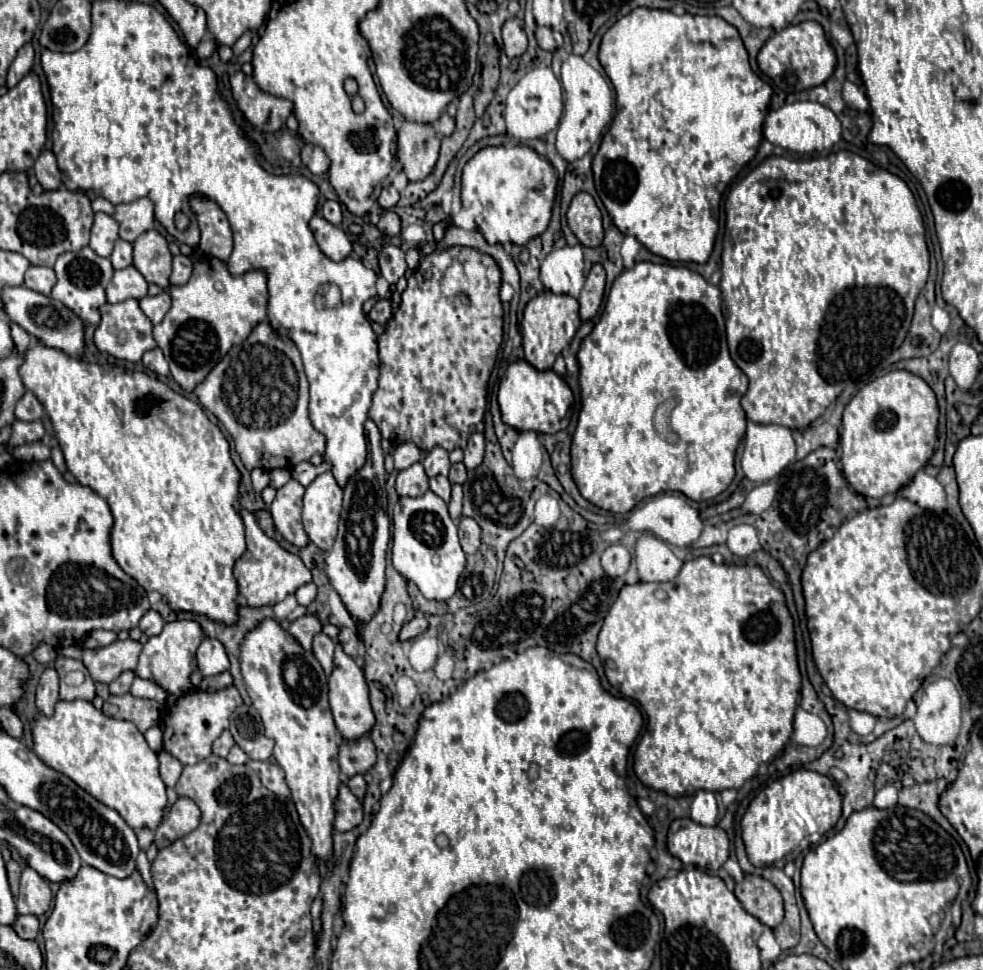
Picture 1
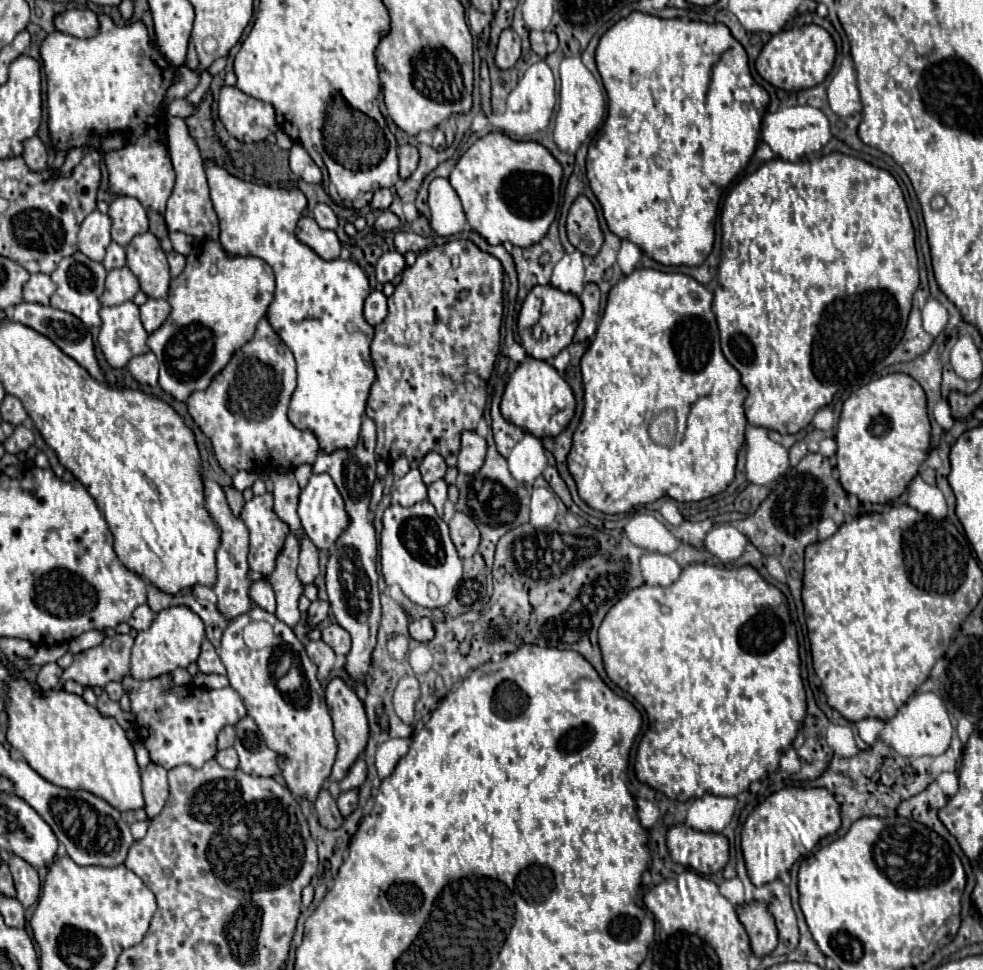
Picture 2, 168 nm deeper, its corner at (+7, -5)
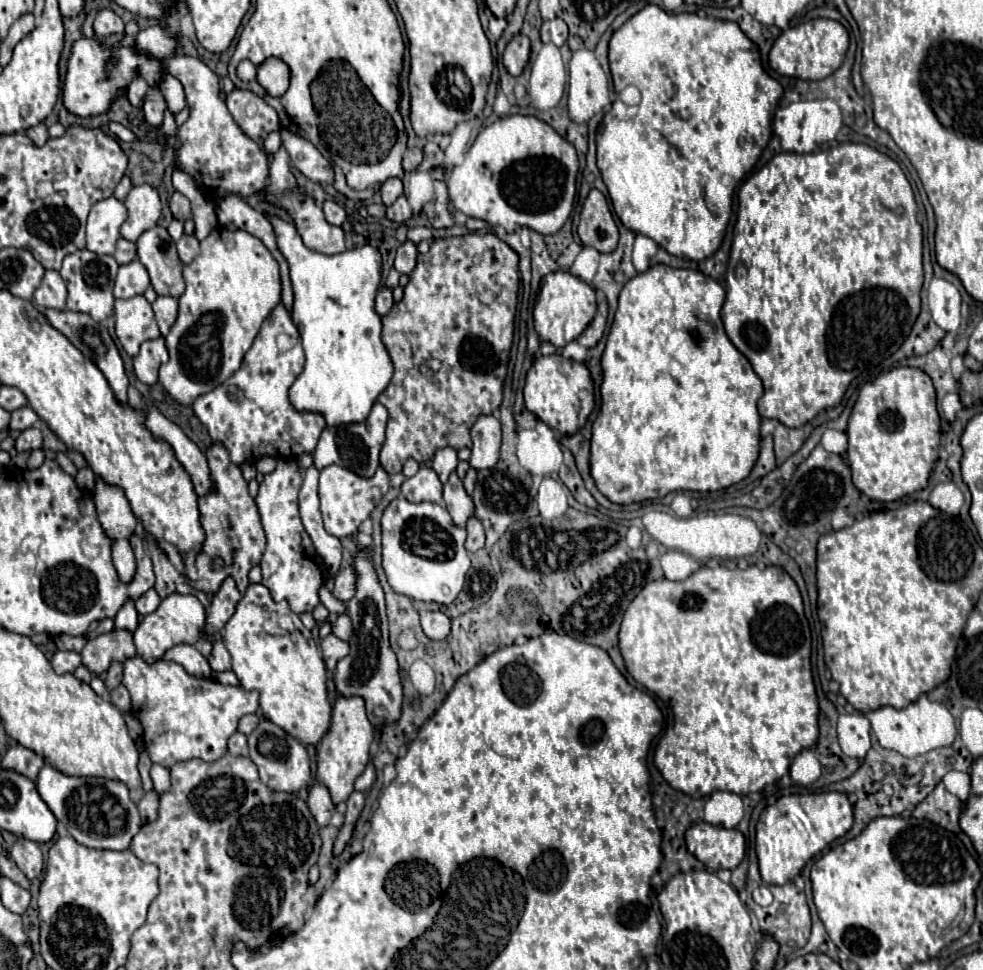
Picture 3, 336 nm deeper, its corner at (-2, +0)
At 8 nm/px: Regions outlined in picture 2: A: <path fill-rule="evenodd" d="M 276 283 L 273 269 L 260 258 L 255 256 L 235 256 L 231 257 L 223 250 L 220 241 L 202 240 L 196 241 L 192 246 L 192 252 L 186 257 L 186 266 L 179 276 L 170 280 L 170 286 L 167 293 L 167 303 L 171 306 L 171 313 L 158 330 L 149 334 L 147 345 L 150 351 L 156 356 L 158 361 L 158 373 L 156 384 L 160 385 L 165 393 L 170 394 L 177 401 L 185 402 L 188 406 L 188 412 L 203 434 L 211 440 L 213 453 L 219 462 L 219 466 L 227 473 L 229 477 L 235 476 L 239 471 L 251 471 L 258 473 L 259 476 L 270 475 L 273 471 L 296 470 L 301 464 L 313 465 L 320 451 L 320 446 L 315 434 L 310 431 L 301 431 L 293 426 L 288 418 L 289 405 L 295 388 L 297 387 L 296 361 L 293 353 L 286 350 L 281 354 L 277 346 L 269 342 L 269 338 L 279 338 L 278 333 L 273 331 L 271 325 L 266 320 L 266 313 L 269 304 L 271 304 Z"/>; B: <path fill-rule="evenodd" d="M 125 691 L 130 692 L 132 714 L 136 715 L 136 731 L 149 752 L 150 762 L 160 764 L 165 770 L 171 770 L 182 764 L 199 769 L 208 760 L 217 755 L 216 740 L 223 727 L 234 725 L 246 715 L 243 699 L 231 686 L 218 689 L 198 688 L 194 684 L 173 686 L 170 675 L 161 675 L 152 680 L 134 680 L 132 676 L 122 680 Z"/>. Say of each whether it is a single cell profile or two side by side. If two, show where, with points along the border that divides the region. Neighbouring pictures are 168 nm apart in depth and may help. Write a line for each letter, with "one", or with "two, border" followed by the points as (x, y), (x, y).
A: two, border (265, 317), (256, 324), (250, 338), (232, 354), (207, 386), (194, 391), (187, 402)
B: one

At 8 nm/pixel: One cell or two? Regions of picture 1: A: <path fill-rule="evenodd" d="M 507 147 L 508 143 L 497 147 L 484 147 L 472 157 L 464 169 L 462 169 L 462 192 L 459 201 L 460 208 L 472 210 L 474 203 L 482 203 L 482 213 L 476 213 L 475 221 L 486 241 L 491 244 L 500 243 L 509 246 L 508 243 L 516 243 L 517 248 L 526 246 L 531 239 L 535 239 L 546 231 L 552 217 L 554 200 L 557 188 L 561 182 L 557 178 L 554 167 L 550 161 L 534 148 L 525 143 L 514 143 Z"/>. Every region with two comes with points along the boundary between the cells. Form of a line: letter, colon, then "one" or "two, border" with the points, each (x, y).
A: one

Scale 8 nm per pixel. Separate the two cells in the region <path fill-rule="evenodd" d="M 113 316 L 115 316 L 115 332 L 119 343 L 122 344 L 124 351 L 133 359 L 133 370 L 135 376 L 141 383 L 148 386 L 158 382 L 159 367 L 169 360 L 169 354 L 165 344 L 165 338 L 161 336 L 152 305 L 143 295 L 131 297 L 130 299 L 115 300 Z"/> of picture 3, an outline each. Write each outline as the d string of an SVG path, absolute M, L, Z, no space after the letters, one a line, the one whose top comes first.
M143 295L115 300L115 332L128 355L135 357L145 341L161 337L152 305Z
M163 336L145 341L139 353L133 357L133 370L141 383L148 386L158 382L159 367L169 360L169 354Z

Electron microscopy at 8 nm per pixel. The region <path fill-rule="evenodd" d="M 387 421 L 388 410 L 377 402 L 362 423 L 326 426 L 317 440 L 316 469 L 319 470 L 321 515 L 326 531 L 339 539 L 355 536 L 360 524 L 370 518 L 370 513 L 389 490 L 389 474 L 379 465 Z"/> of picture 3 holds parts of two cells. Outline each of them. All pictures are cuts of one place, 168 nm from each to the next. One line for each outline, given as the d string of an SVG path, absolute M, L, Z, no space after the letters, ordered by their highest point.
M377 402L362 423L326 426L316 444L316 469L321 470L328 465L336 464L364 477L374 475L379 466L379 453L385 441L387 421L388 410L384 404Z
M328 465L319 470L319 501L321 504L321 515L323 524L331 535L339 539L348 536L355 536L358 527L366 519L370 518L372 511L380 499L389 490L389 474L382 465L379 465L374 475L364 477L355 471L350 471L347 467L340 465Z

